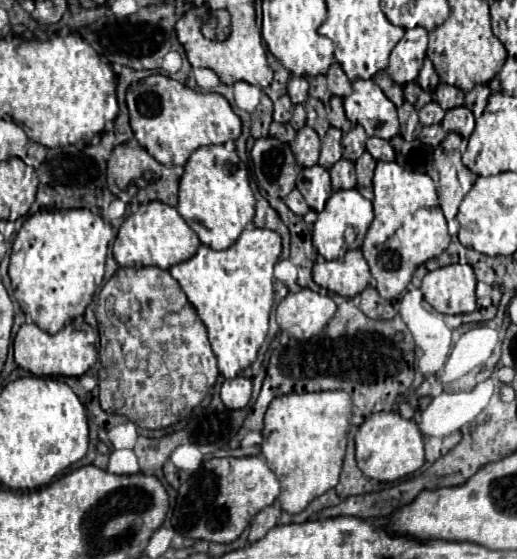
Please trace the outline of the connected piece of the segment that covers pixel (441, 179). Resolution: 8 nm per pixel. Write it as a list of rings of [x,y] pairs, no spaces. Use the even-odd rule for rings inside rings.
[[[449,133],[434,149],[433,170],[426,168],[426,173],[436,184],[440,208],[448,222],[456,218],[462,198],[476,180],[476,176],[462,163],[462,154],[466,149],[464,140],[459,134]]]

